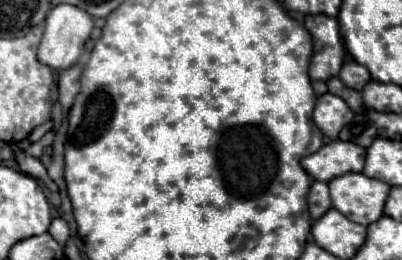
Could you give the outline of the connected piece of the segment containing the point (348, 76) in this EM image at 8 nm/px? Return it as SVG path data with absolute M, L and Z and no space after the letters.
M347 62L347 64L343 64L339 78L343 80L345 86L349 86L349 88L353 88L353 90L363 90L363 86L371 80L369 70L367 70L365 66L357 64L357 62Z

